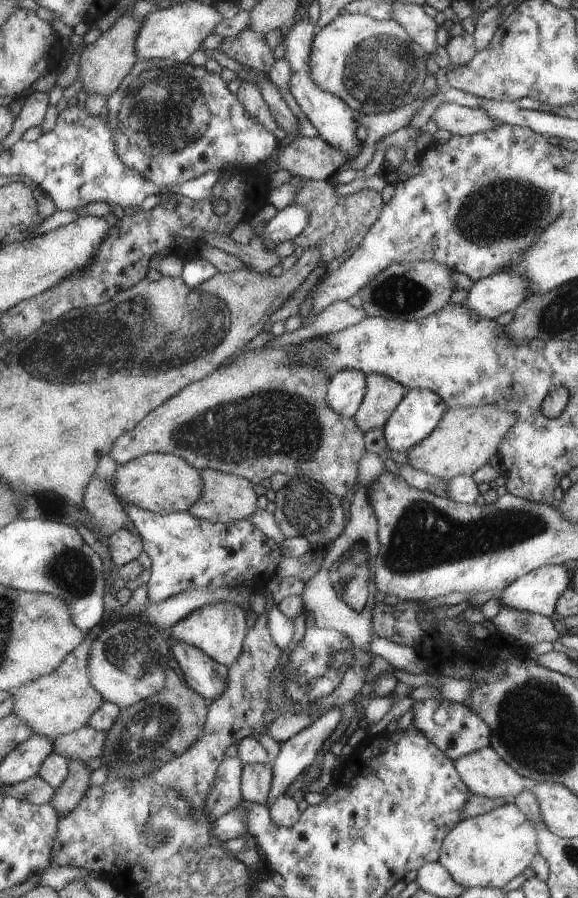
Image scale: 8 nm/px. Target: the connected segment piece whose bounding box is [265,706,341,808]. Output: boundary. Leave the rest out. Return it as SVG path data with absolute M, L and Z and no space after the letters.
M335 706L334 708L327 709L313 724L309 724L307 728L300 730L297 734L291 736L280 743L280 749L275 760L271 763L273 767L273 780L270 784L270 794L266 797L265 806L269 808L281 794L286 792L286 788L293 782L295 776L306 769L315 760L315 754L319 752L323 741L333 732L335 726L337 726L341 716L340 709Z

